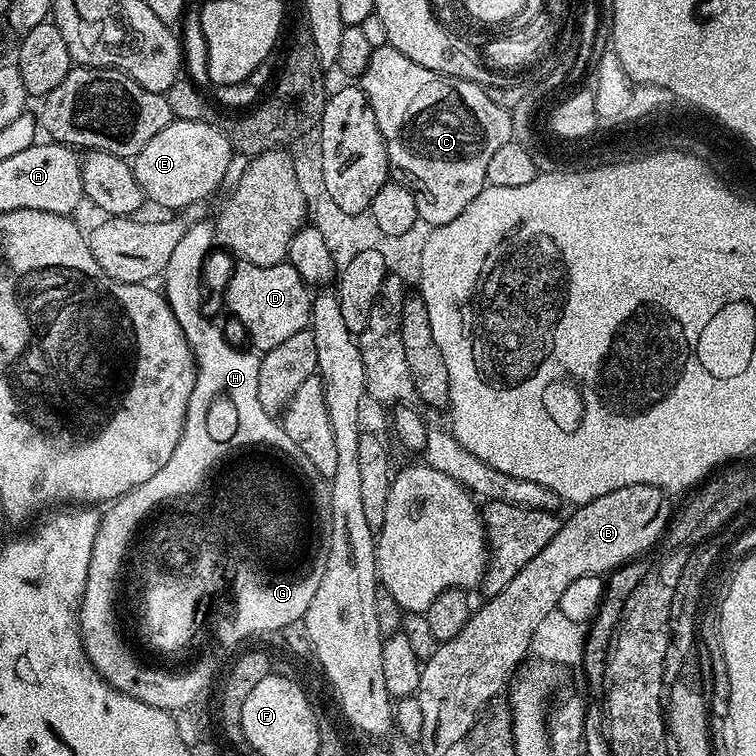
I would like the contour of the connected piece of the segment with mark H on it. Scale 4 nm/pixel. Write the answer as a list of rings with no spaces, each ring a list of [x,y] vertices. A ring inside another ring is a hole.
[[[205,218],[191,224],[186,234],[182,234],[182,239],[178,241],[174,254],[170,254],[170,262],[162,273],[162,295],[172,307],[174,318],[184,331],[198,365],[192,397],[196,404],[200,404],[200,400],[204,400],[204,392],[216,392],[216,396],[208,400],[208,408],[212,408],[212,416],[220,416],[220,428],[224,428],[224,436],[241,436],[242,440],[272,441],[295,456],[298,442],[294,442],[294,438],[286,434],[283,423],[273,413],[267,412],[262,402],[258,402],[260,356],[252,350],[239,352],[238,349],[231,348],[227,338],[200,313],[200,275],[204,272],[204,259],[215,244],[216,226],[211,219]],[[216,400],[228,400],[228,404],[216,404]],[[224,408],[228,408],[228,412],[236,412],[236,416],[224,416]]]

